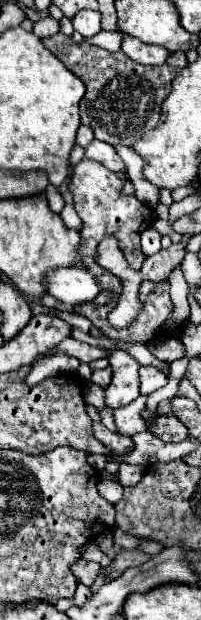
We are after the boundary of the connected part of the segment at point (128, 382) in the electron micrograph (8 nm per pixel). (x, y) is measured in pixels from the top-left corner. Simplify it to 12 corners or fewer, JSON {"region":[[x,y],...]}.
{"region":[[124,350],[108,354],[114,378],[104,388],[112,410],[140,396],[138,362]]}

